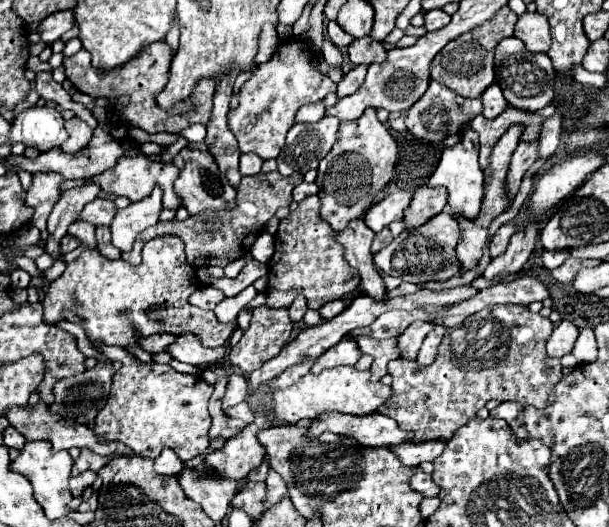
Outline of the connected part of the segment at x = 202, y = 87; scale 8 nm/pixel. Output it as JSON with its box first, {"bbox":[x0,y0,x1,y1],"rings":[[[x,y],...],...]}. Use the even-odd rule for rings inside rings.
{"bbox":[64,41,216,134],"rings":[[[166,41],[150,43],[150,47],[146,45],[132,61],[124,63],[122,67],[110,69],[110,71],[94,69],[90,65],[90,53],[86,49],[80,49],[76,55],[64,59],[66,77],[72,81],[72,85],[78,91],[82,91],[86,95],[92,95],[92,97],[108,97],[108,99],[114,99],[116,93],[118,95],[128,93],[130,95],[130,103],[122,109],[120,117],[122,117],[122,121],[126,121],[130,125],[138,125],[146,133],[162,133],[162,131],[166,131],[166,133],[178,134],[194,123],[206,125],[211,117],[213,108],[214,87],[216,87],[214,79],[200,79],[198,85],[194,87],[194,91],[190,93],[190,97],[179,102],[168,111],[158,107],[156,93],[160,93],[168,83],[170,63],[172,63],[172,47]]]}

